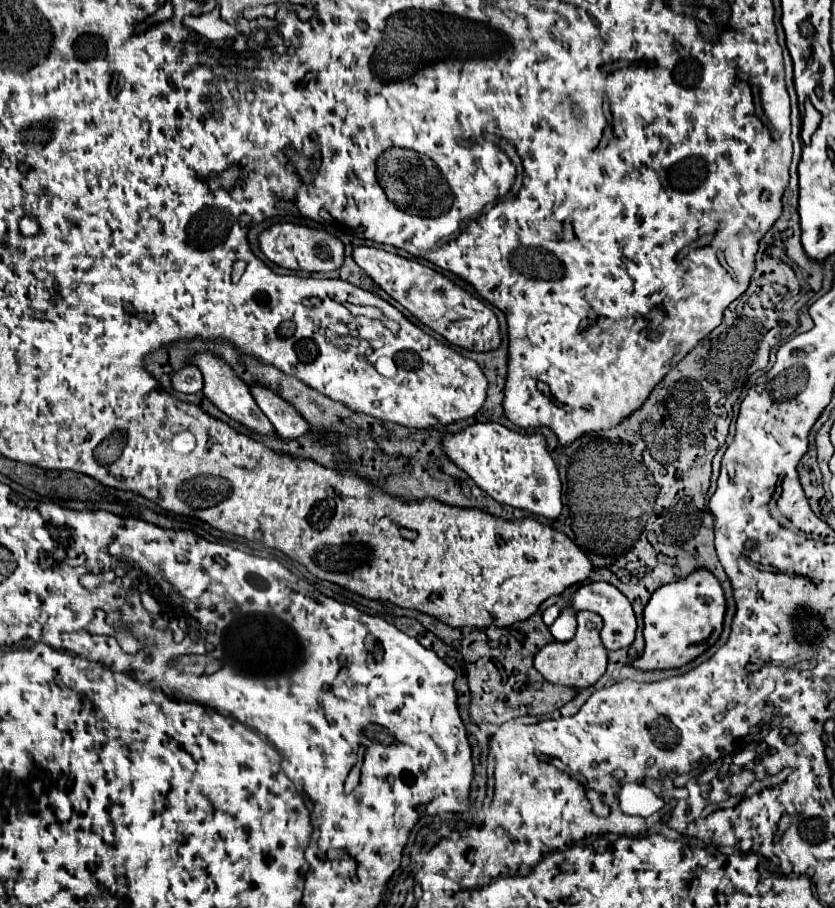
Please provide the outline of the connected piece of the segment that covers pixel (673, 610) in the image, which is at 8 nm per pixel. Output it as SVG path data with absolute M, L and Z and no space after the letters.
M696 569L688 577L662 585L650 597L644 609L644 639L646 647L640 659L634 661L638 669L672 669L680 667L710 645L714 645L722 633L722 621L726 613L726 599L720 581L708 569Z

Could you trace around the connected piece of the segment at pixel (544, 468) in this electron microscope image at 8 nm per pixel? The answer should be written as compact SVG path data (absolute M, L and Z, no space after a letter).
M476 423L466 427L462 433L448 435L444 439L444 451L474 479L480 489L484 489L498 503L556 519L562 511L562 483L558 477L558 467L550 457L548 447L542 449L542 443L546 443L542 433L524 435L500 423Z

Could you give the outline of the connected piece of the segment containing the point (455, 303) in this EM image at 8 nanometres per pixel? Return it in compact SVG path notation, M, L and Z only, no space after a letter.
M366 245L356 247L352 257L370 277L374 277L374 281L392 299L396 299L402 307L414 313L424 325L428 325L432 331L442 335L446 341L470 351L494 351L500 347L502 333L500 333L500 323L496 313L478 297L458 287L442 273L418 261L400 257L396 253L388 253L384 249L366 247Z

